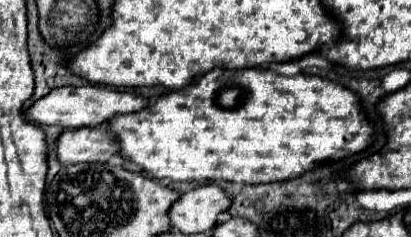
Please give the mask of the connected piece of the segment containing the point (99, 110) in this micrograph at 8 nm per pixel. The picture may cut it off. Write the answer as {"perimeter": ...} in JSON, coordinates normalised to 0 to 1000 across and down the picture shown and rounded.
{"perimeter":[[[202,359],[202,367],[139,367],[109,409],[90,418],[71,468],[66,494],[80,519],[95,527],[144,527],[153,544],[192,544],[192,536],[231,536],[241,519],[260,519],[275,485],[299,477],[328,477],[343,468],[358,443],[358,418],[333,392],[304,392],[304,384],[275,384],[241,359]]]}

